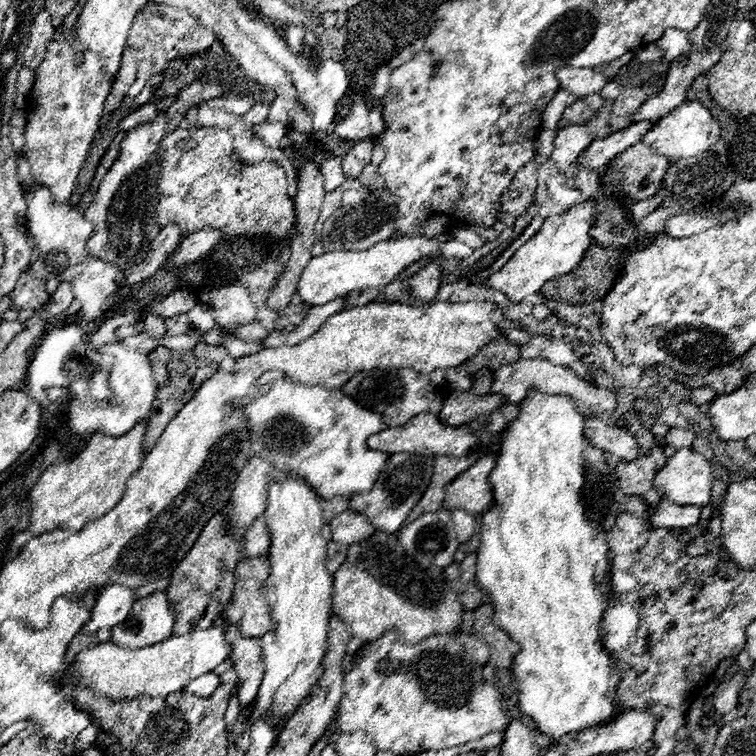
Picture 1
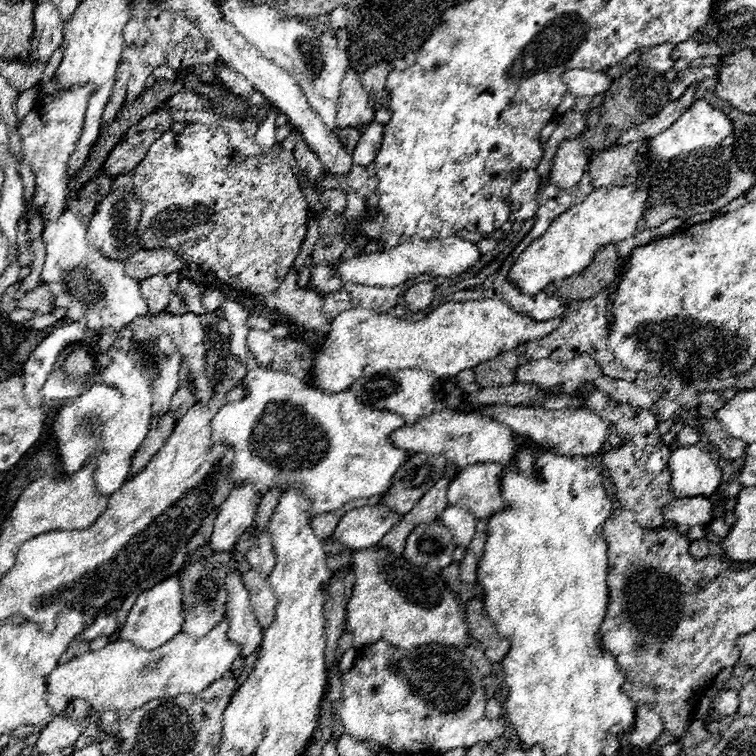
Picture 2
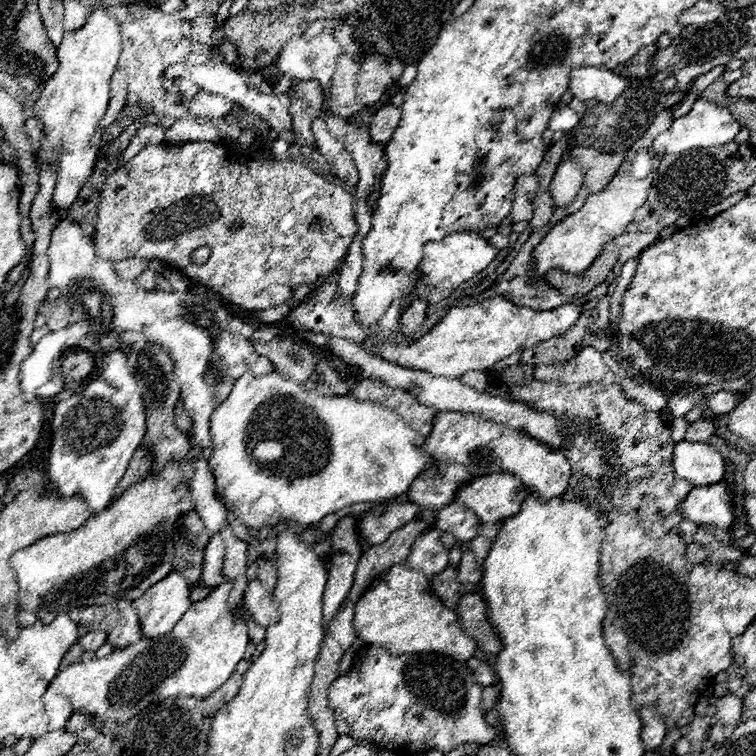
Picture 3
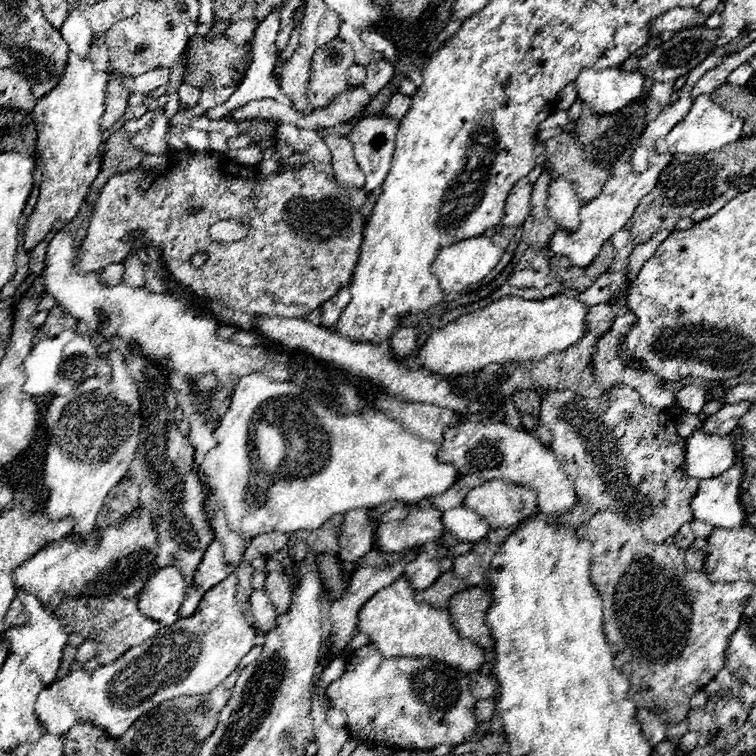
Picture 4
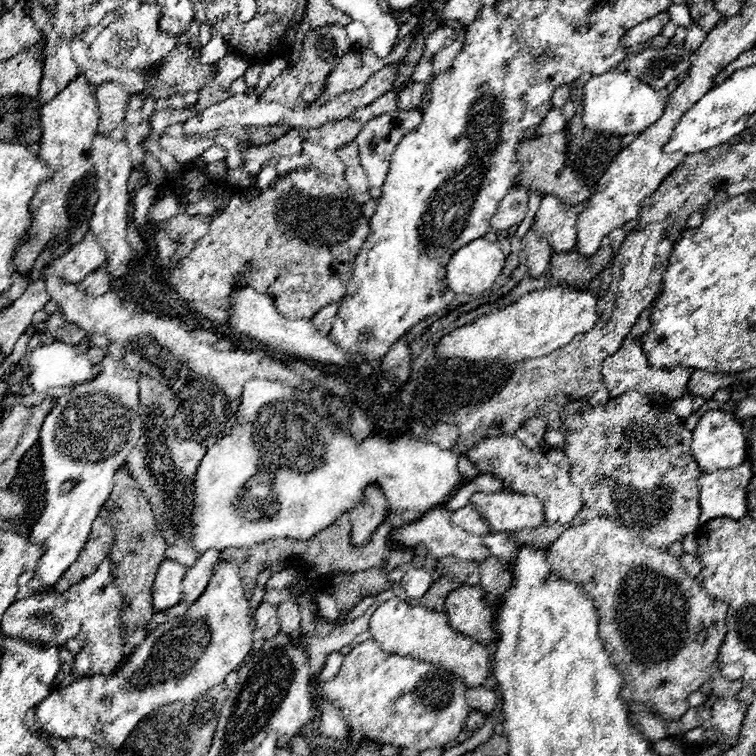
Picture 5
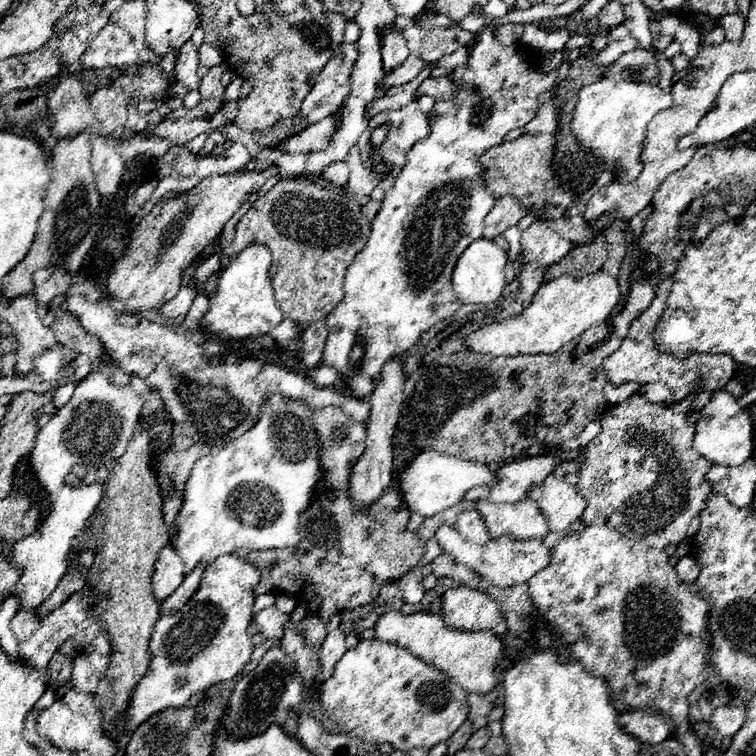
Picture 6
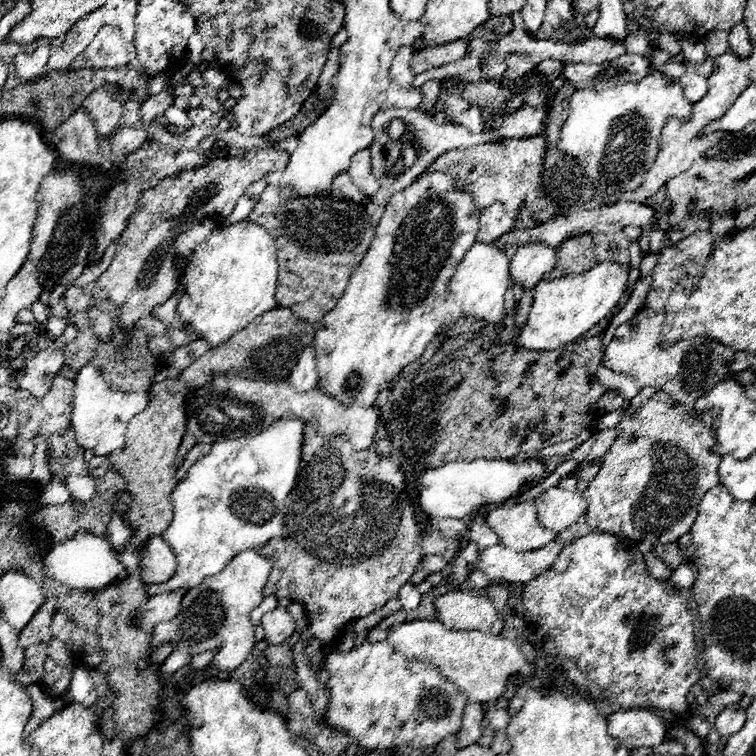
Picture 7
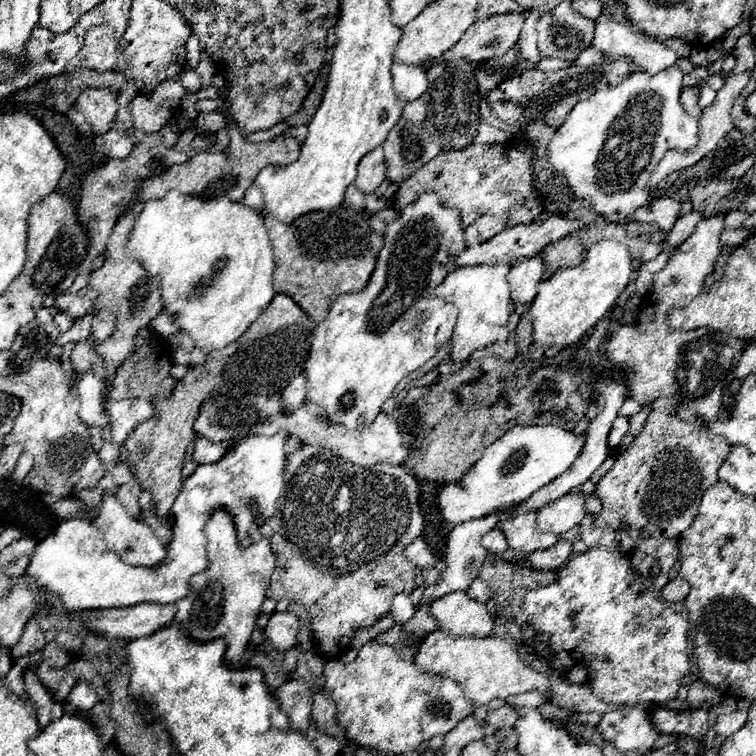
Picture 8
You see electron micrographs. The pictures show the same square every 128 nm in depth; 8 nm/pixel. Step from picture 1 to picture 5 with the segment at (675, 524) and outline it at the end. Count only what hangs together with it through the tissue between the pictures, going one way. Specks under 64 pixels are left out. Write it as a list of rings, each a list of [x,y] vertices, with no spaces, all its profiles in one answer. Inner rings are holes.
[[[748,460],[744,464],[740,464],[738,468],[702,474],[698,478],[698,488],[700,488],[700,496],[702,496],[700,498],[700,520],[702,520],[702,524],[706,524],[712,518],[718,518],[718,516],[730,516],[734,520],[746,516],[748,514],[746,492],[748,492],[750,480],[752,480],[752,464]]]

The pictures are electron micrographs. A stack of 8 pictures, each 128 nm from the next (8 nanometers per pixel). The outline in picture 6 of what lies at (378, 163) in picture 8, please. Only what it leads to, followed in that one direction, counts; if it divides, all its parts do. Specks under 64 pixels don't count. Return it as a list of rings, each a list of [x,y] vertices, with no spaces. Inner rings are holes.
[[[354,146],[346,158],[348,166],[350,166],[350,180],[346,184],[346,188],[356,194],[356,196],[370,196],[372,190],[376,188],[376,184],[370,180],[370,176],[366,174],[360,150]]]

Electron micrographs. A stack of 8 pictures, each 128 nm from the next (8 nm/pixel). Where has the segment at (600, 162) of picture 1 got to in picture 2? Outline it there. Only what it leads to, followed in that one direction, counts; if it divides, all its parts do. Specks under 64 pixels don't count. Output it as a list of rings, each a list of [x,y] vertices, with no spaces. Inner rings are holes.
[[[700,82],[690,84],[690,88],[684,92],[682,98],[666,104],[656,116],[648,118],[648,120],[642,122],[640,126],[630,128],[630,130],[618,140],[618,144],[624,146],[624,144],[630,144],[630,142],[638,142],[638,140],[646,140],[646,138],[658,136],[658,132],[666,130],[670,124],[674,124],[674,120],[678,120],[678,116],[682,116],[682,112],[686,112],[686,108],[690,108],[690,104],[694,102],[694,94],[696,94],[698,84],[700,84]]]

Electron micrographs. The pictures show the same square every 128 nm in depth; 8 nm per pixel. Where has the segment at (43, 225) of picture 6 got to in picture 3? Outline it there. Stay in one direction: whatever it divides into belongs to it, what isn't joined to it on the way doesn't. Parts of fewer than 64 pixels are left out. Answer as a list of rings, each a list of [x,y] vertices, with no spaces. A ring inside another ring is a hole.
[[[94,8],[88,22],[80,30],[74,34],[64,34],[64,42],[58,46],[58,72],[44,84],[40,98],[32,106],[32,114],[44,126],[38,158],[56,164],[56,186],[52,196],[54,210],[68,210],[94,170],[104,134],[100,120],[108,108],[110,78],[116,70],[118,56],[118,22],[102,8]]]

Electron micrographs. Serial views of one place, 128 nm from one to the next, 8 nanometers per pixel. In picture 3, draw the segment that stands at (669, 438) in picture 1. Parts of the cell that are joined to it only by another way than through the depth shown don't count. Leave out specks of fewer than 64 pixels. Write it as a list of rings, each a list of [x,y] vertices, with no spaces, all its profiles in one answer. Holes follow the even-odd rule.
[[[700,418],[688,426],[684,438],[692,440],[692,442],[706,442],[712,436],[716,436],[716,420],[714,418]]]

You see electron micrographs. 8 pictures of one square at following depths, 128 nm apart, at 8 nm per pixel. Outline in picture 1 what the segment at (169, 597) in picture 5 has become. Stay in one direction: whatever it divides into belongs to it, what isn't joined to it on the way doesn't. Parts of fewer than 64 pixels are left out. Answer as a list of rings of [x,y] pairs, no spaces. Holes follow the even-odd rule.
[[[168,588],[152,592],[132,604],[128,618],[112,628],[112,642],[128,648],[144,648],[172,636],[174,614],[168,602]]]

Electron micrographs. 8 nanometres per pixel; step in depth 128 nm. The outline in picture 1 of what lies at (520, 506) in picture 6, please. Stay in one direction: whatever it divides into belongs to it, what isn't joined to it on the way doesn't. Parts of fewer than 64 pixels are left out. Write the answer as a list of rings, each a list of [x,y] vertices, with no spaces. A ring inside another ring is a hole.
[[[488,454],[474,462],[466,472],[462,472],[454,482],[446,486],[444,508],[454,510],[462,508],[472,516],[486,512],[494,504],[492,484],[488,480],[490,472],[494,470],[496,456]]]

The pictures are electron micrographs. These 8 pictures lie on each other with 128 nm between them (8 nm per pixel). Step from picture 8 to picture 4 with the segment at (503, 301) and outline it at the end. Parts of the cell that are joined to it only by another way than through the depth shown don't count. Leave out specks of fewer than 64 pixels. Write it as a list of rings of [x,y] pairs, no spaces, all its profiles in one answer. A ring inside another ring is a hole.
[[[476,236],[470,240],[462,240],[458,244],[452,244],[450,248],[442,248],[436,254],[436,260],[432,264],[432,274],[438,278],[440,288],[444,292],[460,292],[472,284],[478,284],[482,278],[486,278],[488,272],[494,270],[494,266],[500,262],[504,250],[494,246],[490,238]]]

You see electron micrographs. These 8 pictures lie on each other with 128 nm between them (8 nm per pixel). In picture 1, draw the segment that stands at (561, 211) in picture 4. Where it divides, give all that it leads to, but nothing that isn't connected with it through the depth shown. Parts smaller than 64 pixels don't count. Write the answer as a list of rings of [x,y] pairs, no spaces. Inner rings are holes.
[[[568,126],[560,132],[556,132],[554,136],[554,150],[552,150],[552,160],[558,166],[558,172],[562,172],[564,176],[572,178],[578,174],[580,164],[578,164],[578,156],[580,152],[584,152],[588,148],[588,144],[594,140],[594,136],[590,134],[588,126]]]

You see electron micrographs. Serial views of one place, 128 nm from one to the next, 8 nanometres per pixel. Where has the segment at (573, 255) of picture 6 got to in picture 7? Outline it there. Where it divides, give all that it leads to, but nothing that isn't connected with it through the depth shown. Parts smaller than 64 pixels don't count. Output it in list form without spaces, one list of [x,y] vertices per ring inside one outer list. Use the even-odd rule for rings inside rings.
[[[582,234],[566,240],[562,246],[556,248],[558,252],[556,266],[544,278],[562,278],[568,274],[582,274],[590,270],[596,264],[590,244],[592,244],[590,234]]]

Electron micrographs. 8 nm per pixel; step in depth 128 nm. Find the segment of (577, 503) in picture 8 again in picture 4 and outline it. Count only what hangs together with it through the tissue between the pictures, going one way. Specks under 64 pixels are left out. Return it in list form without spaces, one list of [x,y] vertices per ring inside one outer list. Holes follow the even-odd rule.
[[[464,418],[458,426],[444,432],[444,444],[438,452],[442,462],[452,462],[460,472],[474,474],[482,480],[510,480],[512,484],[528,486],[538,496],[538,510],[546,516],[562,516],[576,504],[576,492],[572,480],[562,470],[556,454],[534,438],[530,432],[516,432],[506,424],[482,424],[466,422]]]

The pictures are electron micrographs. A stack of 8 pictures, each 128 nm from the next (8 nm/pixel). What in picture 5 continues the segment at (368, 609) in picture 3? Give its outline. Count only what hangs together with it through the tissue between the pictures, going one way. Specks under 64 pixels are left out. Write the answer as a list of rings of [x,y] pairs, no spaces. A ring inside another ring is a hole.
[[[392,598],[384,604],[380,604],[372,618],[370,618],[370,634],[372,640],[390,654],[400,656],[412,656],[416,660],[426,660],[430,664],[438,664],[440,668],[446,668],[460,676],[460,680],[470,686],[482,686],[490,674],[488,668],[488,650],[484,644],[462,636],[450,624],[446,622],[444,612],[428,610],[422,606],[410,606],[408,602],[402,602],[398,598]]]

